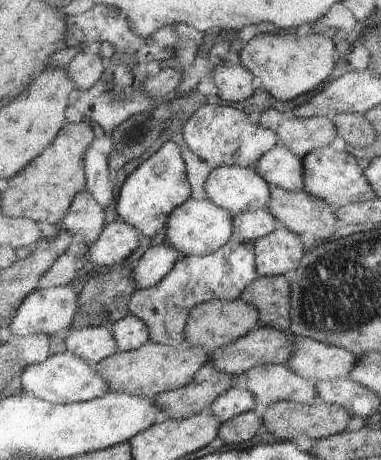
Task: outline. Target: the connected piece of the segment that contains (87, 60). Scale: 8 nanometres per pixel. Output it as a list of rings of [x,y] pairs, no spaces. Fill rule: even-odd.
[[[80,51],[65,67],[70,77],[78,84],[79,90],[84,91],[102,79],[106,62],[99,53],[88,54]]]

